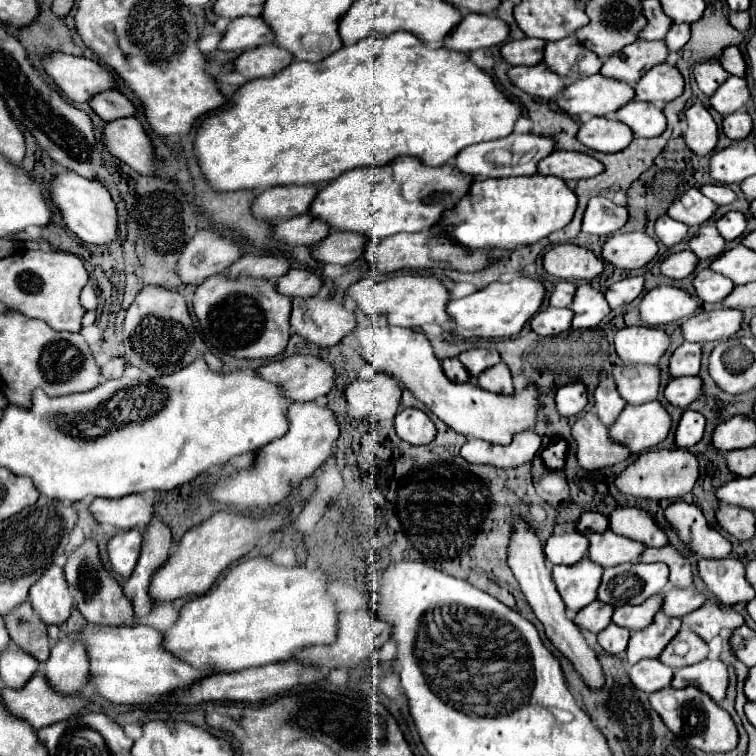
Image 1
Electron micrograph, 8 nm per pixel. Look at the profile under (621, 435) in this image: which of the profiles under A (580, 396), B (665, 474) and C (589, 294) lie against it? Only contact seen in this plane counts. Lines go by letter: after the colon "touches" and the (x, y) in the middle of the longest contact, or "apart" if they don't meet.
A: apart
B: touches (644, 451)
C: apart

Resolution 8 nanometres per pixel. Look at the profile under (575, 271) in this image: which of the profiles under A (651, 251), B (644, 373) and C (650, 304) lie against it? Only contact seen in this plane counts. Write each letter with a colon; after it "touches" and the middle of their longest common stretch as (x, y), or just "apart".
A: touches (603, 260)
B: apart
C: apart

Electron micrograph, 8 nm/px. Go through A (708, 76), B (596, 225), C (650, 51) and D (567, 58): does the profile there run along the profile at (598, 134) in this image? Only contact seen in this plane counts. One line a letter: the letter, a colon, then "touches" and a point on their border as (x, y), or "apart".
A: apart
B: apart
C: apart
D: apart

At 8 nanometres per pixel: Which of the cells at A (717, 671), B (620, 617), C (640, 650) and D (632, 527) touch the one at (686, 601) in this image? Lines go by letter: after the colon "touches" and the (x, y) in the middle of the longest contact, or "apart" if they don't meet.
A: apart
B: touches (662, 601)
C: touches (671, 615)
D: apart

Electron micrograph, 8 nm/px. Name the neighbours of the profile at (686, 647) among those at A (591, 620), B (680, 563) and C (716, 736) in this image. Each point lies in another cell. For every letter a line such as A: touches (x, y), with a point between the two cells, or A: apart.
A: apart
B: apart
C: apart

